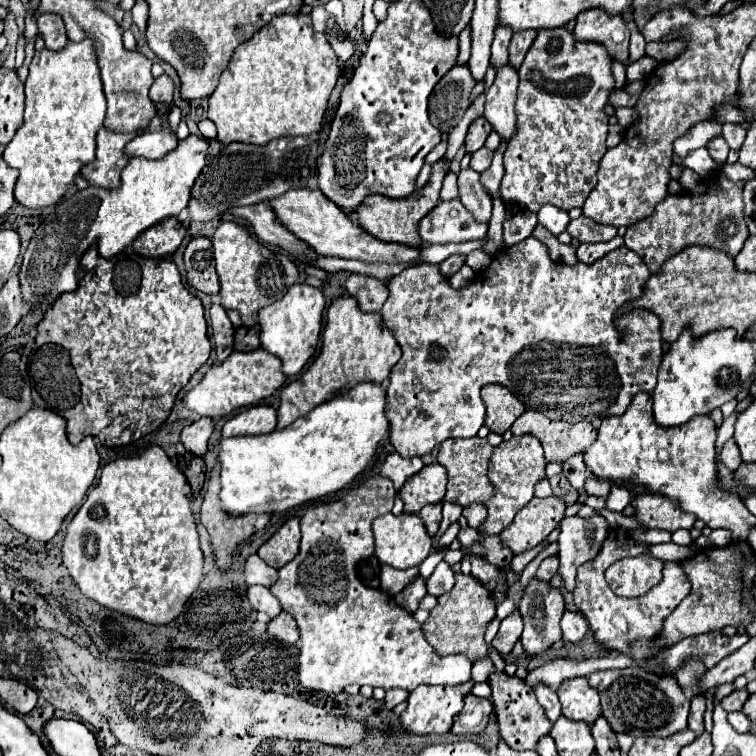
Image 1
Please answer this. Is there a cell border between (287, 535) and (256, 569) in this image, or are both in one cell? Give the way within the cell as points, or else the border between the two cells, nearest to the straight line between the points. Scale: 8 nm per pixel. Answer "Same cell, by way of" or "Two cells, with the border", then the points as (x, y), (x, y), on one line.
Two cells, with the border (258, 553), (258, 556), (260, 556), (260, 558), (262, 558), (262, 560), (264, 560), (264, 562), (268, 564), (268, 566), (273, 567)

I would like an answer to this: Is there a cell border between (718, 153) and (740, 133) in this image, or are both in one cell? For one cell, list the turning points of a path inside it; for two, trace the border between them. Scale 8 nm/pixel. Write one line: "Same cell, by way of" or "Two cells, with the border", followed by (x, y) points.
Two cells, with the border (721, 135), (724, 137), (724, 140), (726, 140), (726, 142), (728, 143), (728, 146), (730, 146), (730, 149)

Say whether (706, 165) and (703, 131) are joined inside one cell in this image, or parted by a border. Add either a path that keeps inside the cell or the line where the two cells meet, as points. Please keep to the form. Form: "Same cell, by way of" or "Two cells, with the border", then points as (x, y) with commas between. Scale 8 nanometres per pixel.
Two cells, with the border (673, 153), (679, 154), (681, 157), (685, 157), (685, 155), (688, 155), (690, 152), (693, 152), (698, 148), (706, 147)

